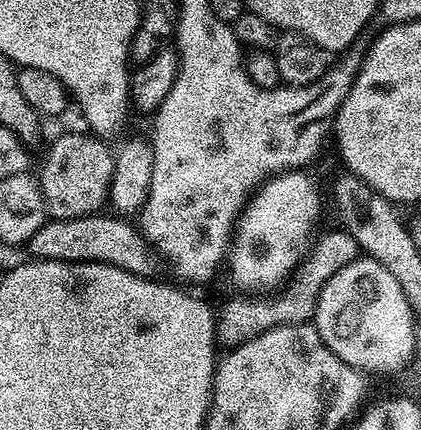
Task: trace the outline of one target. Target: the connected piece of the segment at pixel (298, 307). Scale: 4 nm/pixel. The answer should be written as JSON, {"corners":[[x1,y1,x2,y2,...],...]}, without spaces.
{"corners":[[343,228,335,229,336,230,326,231,324,235,321,233,319,237,313,241,312,249,308,252,308,257,296,267,286,288,281,289,275,296,236,296,240,298,230,299,221,310,218,310,218,317,216,319,217,343,219,343,221,347,231,348,240,346,246,340,250,340,254,336,258,336,262,332,266,332,275,326,289,326,295,322,307,323,316,313,318,296,322,292,326,280,330,280,330,276,334,276,334,272,342,272,342,268,346,268,346,264,356,261,362,254,360,245,356,243,354,236,350,236,348,231]]}

